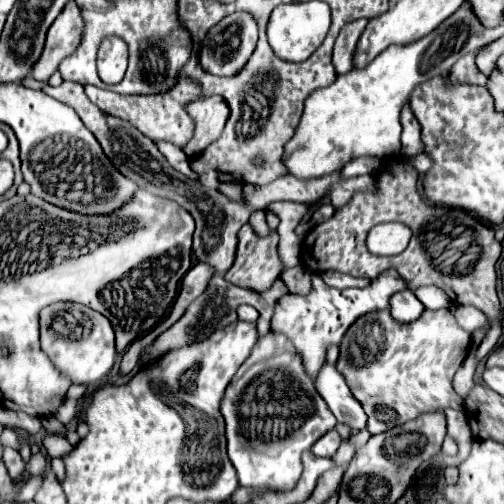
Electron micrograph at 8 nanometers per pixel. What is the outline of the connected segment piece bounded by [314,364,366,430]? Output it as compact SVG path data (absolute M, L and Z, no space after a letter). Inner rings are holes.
M324 364L314 384L338 422L350 426L352 430L366 428L364 410L352 396L350 388L344 382L344 376L334 368L334 364Z

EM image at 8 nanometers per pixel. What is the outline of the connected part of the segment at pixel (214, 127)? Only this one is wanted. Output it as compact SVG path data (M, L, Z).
M208 96L188 104L190 116L200 116L202 134L210 134L210 144L220 138L226 120L230 116L230 108L222 96Z

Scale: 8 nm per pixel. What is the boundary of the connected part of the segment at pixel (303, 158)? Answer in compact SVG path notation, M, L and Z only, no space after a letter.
M464 2L428 36L404 46L390 46L368 66L352 68L352 72L338 76L334 84L308 96L296 136L292 136L284 150L286 166L300 168L300 172L314 172L316 178L340 170L356 156L396 156L402 134L400 114L412 90L430 78L448 74L462 56L486 44L486 28L476 18L472 6Z

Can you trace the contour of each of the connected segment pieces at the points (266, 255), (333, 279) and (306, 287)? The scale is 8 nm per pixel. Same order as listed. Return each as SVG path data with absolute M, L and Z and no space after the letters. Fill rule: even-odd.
M246 222L238 232L238 252L234 266L226 278L238 286L262 292L278 278L278 232L272 230L268 236L258 236Z
M337 271L323 272L321 277L327 285L335 288L364 288L370 284L368 278L354 278Z
M300 264L284 271L281 277L290 293L304 296L312 289L311 274L311 271L307 270L303 264Z

